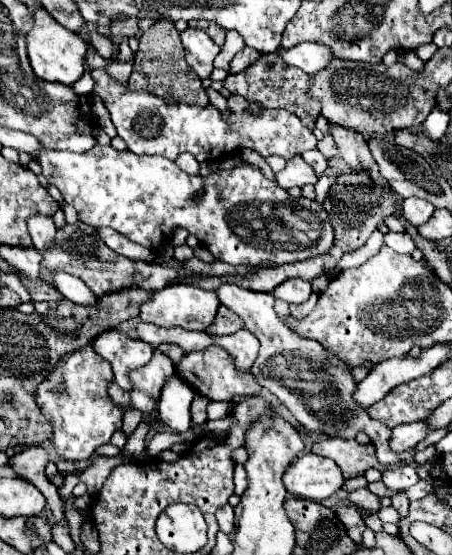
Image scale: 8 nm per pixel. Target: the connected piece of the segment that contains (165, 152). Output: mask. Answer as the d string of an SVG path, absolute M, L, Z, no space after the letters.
M93 69L91 71L93 79L95 79L95 87L93 91L103 99L111 121L117 129L117 135L127 143L127 149L137 153L137 155L163 155L167 159L177 159L179 153L187 151L191 153L197 161L207 161L215 155L215 159L221 157L221 153L237 153L239 147L249 147L259 151L263 157L269 155L279 155L279 157L295 157L307 149L315 149L317 139L315 135L301 123L301 119L285 109L277 109L277 111L263 111L261 117L251 117L247 113L247 101L241 95L231 95L229 97L229 107L233 111L233 115L229 119L223 119L221 113L213 107L193 107L193 105L175 105L175 103L165 103L161 97L153 97L151 93L131 93L127 89L127 85L115 83L105 69Z

